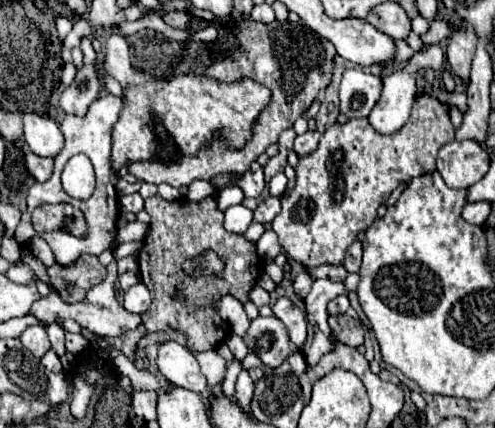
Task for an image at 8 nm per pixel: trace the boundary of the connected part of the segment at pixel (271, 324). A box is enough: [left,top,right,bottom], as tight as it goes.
[245,317,295,369]

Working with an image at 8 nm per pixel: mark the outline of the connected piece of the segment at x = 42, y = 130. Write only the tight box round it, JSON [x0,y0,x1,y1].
[23,113,65,157]

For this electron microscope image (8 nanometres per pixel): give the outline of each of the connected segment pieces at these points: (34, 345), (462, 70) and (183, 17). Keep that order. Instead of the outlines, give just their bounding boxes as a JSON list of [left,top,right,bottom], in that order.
[[19,325,51,357],[447,29,477,81],[165,11,189,29]]

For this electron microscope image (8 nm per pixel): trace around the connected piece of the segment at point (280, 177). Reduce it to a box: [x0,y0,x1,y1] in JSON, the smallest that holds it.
[269,173,287,197]

